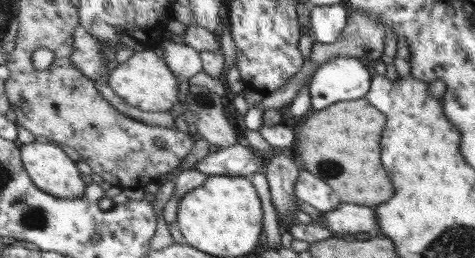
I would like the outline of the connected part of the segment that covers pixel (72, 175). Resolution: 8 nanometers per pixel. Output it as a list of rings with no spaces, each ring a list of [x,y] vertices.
[[[55,143],[22,144],[22,162],[38,188],[58,198],[80,198],[86,184],[76,164]]]

